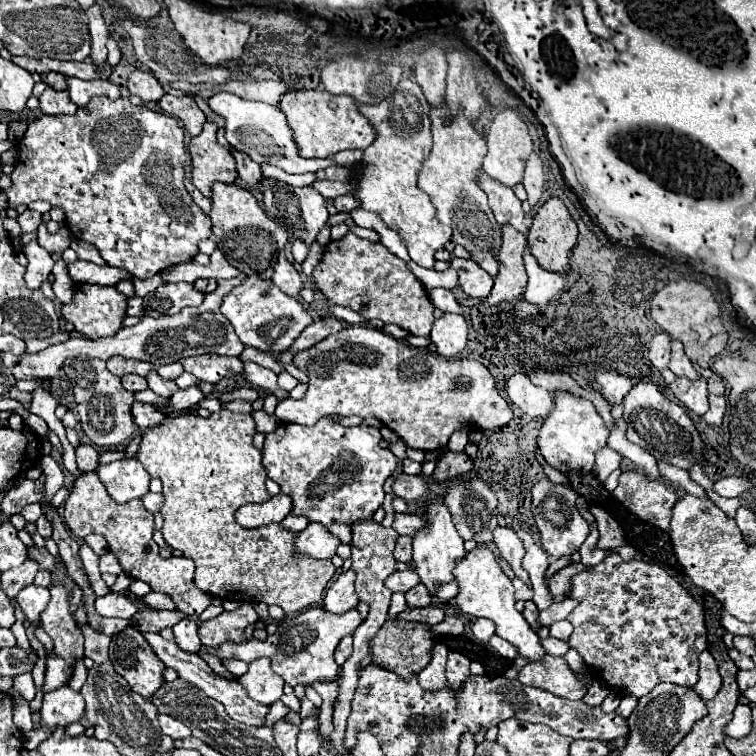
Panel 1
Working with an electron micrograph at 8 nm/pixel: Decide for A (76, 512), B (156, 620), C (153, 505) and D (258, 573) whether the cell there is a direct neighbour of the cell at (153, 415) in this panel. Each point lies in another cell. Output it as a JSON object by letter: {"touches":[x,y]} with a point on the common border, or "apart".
{"A":"apart","B":"apart","C":"apart","D":{"touches":[155,425]}}

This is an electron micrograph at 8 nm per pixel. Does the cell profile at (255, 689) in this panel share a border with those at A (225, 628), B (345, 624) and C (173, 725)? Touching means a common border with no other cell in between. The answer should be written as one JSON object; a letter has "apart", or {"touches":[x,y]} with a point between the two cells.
{"A":"apart","B":{"touches":[270,666]},"C":"apart"}

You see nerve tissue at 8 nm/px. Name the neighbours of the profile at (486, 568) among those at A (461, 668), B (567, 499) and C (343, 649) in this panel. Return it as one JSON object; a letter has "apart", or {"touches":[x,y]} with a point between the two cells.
{"A":"apart","B":"apart","C":"apart"}

